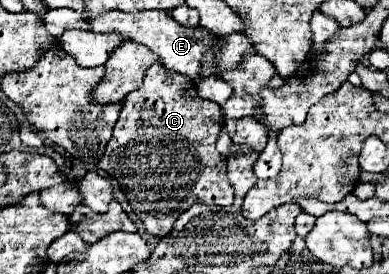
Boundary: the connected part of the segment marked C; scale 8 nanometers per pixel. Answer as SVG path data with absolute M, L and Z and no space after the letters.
M155 62L147 68L143 86L123 100L113 138L97 168L119 182L145 230L151 236L163 238L171 232L175 220L195 202L215 206L233 204L227 164L215 150L223 124L221 108L201 98L191 78Z

